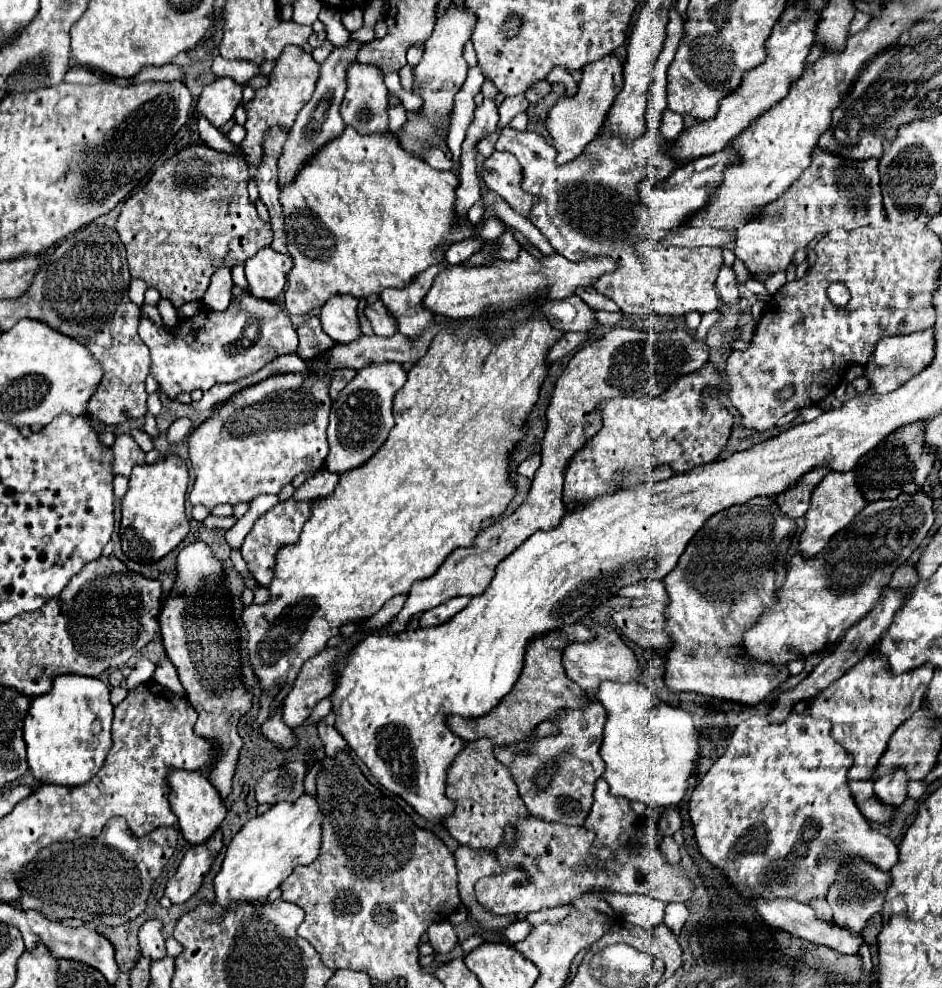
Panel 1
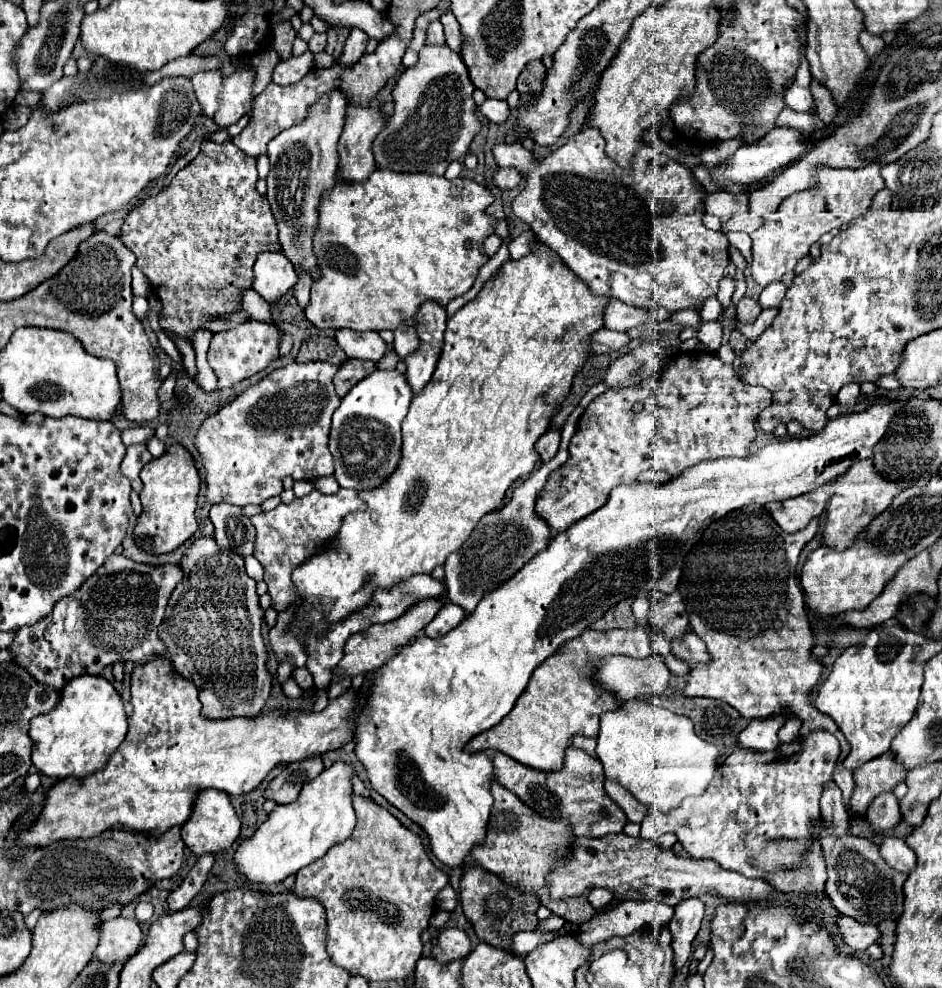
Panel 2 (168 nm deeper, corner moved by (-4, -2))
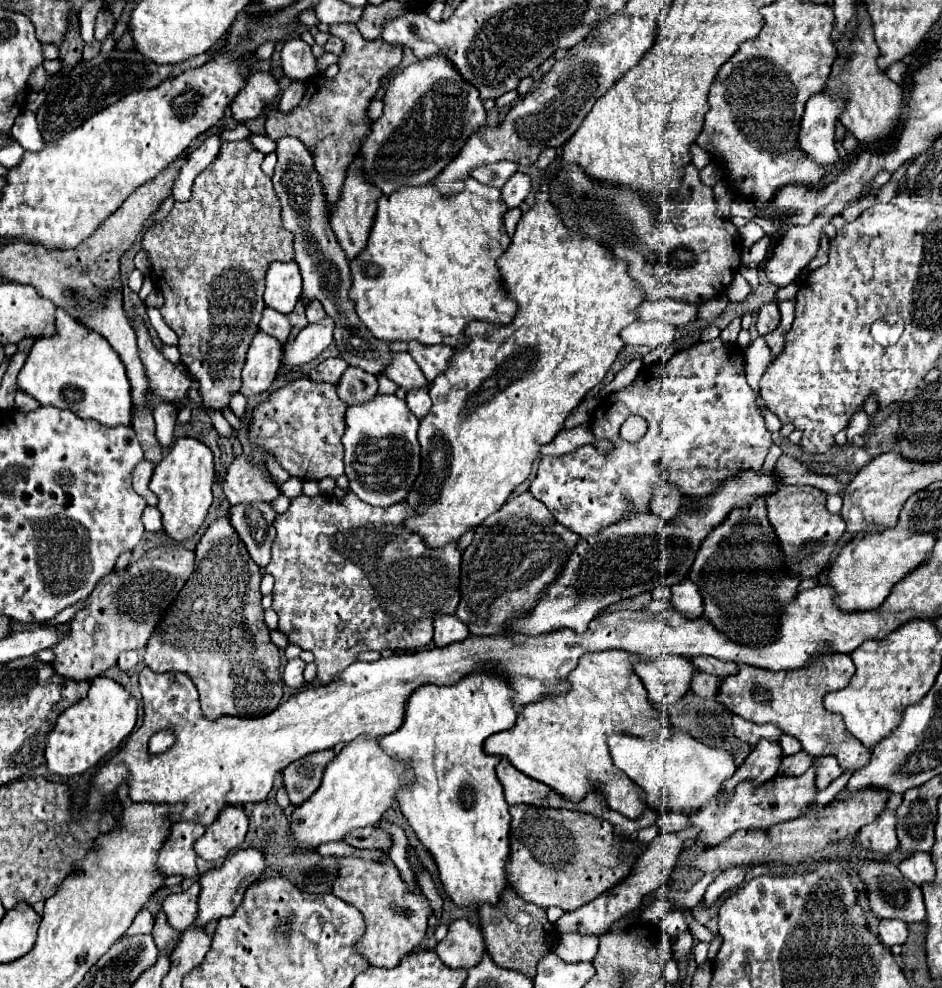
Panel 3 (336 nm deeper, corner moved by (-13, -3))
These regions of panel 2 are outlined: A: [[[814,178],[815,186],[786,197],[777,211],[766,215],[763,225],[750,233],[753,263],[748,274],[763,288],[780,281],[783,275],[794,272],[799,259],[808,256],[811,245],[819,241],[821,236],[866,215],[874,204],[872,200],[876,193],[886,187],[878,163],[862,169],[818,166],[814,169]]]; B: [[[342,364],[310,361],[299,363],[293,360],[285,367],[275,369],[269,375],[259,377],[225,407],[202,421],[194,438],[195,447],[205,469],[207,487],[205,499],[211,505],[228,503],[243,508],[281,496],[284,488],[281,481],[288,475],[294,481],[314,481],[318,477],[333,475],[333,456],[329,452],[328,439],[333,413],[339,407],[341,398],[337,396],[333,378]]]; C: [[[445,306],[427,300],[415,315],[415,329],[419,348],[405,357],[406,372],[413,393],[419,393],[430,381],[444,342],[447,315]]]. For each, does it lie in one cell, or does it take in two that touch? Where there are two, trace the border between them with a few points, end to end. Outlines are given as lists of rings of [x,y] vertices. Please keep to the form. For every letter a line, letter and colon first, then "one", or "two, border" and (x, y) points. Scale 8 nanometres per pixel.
A: one
B: one
C: one

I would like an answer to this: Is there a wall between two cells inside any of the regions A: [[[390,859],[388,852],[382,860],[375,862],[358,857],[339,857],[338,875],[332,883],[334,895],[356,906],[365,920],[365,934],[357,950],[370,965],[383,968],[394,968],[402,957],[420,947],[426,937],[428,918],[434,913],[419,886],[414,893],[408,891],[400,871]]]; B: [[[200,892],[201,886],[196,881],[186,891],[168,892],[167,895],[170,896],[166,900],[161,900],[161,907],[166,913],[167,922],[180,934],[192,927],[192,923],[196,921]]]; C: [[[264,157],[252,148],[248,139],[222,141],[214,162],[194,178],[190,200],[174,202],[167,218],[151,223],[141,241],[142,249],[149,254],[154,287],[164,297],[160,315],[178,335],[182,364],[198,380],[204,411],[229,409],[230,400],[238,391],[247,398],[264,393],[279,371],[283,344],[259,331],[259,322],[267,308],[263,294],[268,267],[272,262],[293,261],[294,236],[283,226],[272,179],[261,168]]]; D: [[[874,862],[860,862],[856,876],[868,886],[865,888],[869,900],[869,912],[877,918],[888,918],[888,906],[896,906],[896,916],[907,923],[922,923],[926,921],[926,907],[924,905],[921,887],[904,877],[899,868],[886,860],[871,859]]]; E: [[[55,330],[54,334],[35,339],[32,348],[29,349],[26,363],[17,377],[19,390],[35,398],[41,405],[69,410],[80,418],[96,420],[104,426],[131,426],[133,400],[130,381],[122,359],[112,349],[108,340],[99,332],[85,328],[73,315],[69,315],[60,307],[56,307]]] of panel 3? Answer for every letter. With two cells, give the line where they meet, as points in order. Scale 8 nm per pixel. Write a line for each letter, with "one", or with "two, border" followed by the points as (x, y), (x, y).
A: one
B: one
C: two, border (259, 331), (253, 336), (247, 347), (243, 367), (240, 372), (241, 385), (239, 390)
D: one
E: one

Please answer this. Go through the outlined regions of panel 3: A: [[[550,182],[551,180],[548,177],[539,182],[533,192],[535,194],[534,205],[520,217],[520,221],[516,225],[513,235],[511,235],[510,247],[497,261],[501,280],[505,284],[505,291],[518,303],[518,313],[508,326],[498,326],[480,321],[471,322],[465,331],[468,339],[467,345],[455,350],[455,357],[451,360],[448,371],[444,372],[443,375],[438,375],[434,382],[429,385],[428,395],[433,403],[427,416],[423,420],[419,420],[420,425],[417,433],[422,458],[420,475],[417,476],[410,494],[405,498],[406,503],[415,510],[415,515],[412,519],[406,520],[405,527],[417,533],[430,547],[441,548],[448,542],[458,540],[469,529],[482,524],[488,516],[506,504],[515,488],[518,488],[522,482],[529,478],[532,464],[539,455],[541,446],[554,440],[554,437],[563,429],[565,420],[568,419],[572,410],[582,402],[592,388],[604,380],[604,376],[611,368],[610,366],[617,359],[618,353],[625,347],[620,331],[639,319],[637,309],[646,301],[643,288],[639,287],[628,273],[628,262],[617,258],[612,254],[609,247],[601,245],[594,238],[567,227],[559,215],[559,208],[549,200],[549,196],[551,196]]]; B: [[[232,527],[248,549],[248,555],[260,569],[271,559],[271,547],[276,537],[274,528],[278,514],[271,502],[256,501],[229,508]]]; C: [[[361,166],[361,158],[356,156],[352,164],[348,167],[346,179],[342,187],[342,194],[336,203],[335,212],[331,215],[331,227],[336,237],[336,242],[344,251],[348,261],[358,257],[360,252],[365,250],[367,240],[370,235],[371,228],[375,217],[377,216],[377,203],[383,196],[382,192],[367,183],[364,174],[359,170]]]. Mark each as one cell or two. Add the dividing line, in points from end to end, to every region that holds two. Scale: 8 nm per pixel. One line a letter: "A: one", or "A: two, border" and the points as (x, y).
A: one
B: one
C: one

